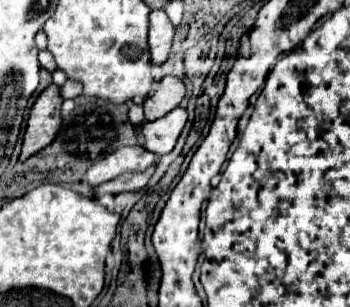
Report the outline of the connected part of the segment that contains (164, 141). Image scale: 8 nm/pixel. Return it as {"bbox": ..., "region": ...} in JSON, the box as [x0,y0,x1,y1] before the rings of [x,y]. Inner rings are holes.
{"bbox":[135,108,187,156],"region":[[[175,108],[155,122],[143,122],[141,126],[135,128],[135,134],[143,138],[143,148],[149,148],[149,152],[163,156],[173,150],[185,122],[187,122],[185,108]]]}

